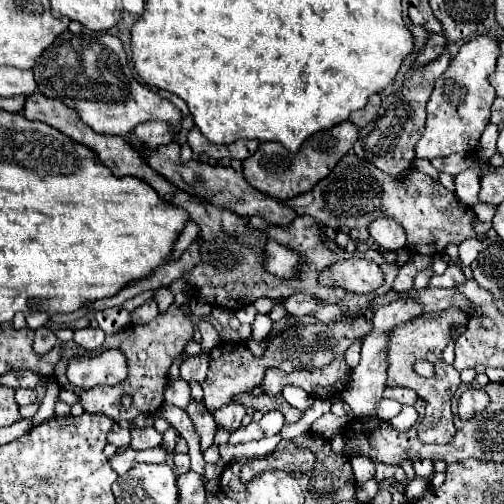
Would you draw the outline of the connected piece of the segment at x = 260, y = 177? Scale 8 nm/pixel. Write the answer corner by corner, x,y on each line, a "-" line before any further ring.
347,120
309,136
307,144
303,144
301,150
295,154
285,150
279,142
261,142
259,150
251,158
243,160
243,174
245,180
259,192
265,192
279,200
289,200
293,196
311,190
319,180
327,178
327,174
335,168
335,164
353,148
355,140
357,140
357,126

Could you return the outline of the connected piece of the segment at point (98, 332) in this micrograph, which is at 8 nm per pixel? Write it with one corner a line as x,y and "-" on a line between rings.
83,328
83,330
75,330
73,340
79,346
83,346
85,350
97,350
97,348
101,348
105,334
101,328

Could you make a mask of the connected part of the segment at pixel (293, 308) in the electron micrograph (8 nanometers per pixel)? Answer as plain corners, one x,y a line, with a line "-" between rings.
293,294
283,302
283,308
287,310
287,314
293,316
307,316
311,314
315,308
321,308
319,302
315,302
315,298
307,296
307,294

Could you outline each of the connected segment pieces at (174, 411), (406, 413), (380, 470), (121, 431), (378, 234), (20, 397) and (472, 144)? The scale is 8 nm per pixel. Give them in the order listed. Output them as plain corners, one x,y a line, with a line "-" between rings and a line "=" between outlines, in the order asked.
164,402
159,408
159,416
164,417
186,440
191,470
204,475
205,461
200,451
200,436
186,411
=
403,406
403,410
399,412
399,416
395,416
391,420
391,424
397,428
397,430
409,430
417,420
417,410
413,406
=
375,464
375,468
377,468
377,472
375,472
375,482
377,482
377,486
381,486
381,482
385,482
385,480
397,480
401,474
405,474
401,466
=
115,426
115,428
111,428
111,432
107,434
107,442
109,442
109,444
115,444
117,448
121,448
121,446
129,446
129,442
131,442
131,434
129,434
127,428
=
377,218
377,220
373,220
369,224
369,234
379,246
383,246
387,250
405,248
405,230
393,218
=
31,388
31,390
17,390
15,392
15,402
19,406
27,406
27,404
33,404
37,400
37,392
=
475,36
459,48
449,68
441,74
439,82
435,82
427,102
427,126
415,148
417,158
431,160
437,156
475,152
479,138
489,124
489,110
495,100
495,90
487,78
495,70
497,56
499,42
489,36

